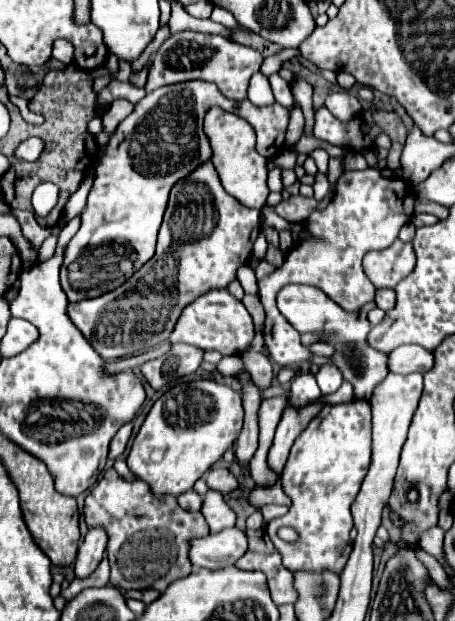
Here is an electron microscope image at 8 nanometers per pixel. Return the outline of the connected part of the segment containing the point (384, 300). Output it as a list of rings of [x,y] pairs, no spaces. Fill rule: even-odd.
[[[379,288],[375,292],[375,302],[381,310],[391,310],[395,306],[395,290],[393,288]]]

